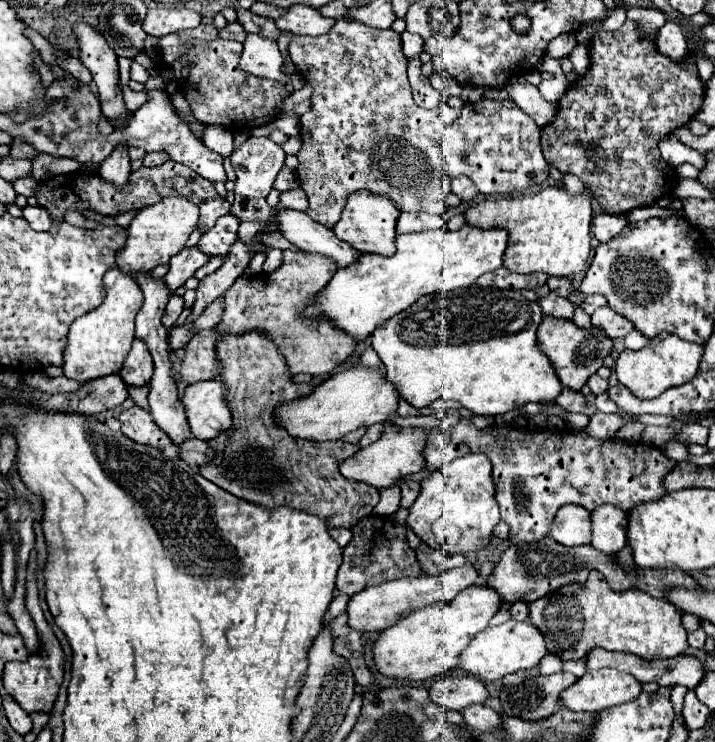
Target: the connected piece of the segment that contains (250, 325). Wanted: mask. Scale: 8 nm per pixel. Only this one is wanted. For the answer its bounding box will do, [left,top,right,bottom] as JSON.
[180,250,356,386]

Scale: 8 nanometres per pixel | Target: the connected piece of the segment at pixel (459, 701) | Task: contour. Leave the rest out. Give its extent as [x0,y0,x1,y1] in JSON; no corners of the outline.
[430,674,488,710]

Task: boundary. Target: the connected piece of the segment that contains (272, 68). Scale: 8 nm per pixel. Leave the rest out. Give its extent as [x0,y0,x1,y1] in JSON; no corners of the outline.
[240,34,291,84]

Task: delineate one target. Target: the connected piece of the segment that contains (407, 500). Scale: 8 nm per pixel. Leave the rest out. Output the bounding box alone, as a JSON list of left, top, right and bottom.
[400,480,420,508]

